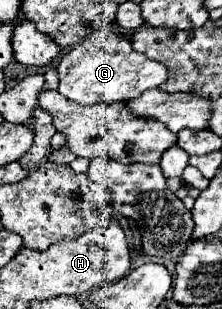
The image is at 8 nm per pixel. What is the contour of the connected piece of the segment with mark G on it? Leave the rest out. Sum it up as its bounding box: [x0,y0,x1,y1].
[58,30,166,104]

